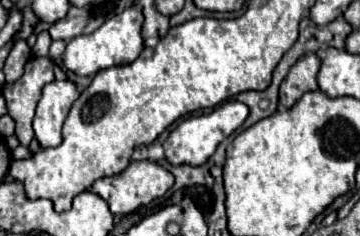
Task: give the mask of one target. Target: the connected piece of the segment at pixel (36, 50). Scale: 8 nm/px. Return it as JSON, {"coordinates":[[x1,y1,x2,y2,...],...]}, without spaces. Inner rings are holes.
{"coordinates":[[45,30,45,32,39,32,39,34,37,34,37,44,33,46,33,54,37,54,37,56,47,56,51,42,53,42,53,40,51,40,51,36,49,36,47,30]]}

